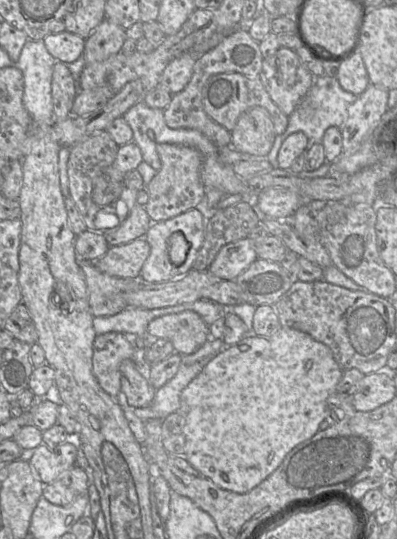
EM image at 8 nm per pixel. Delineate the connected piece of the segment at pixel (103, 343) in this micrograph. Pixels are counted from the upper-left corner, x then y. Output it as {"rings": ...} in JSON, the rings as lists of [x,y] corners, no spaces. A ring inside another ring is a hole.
{"rings":[[[117,332],[95,337],[92,356],[93,374],[102,389],[117,402],[122,395],[120,364],[127,359],[144,371],[149,366],[145,363],[145,349],[135,345],[135,338]]]}

